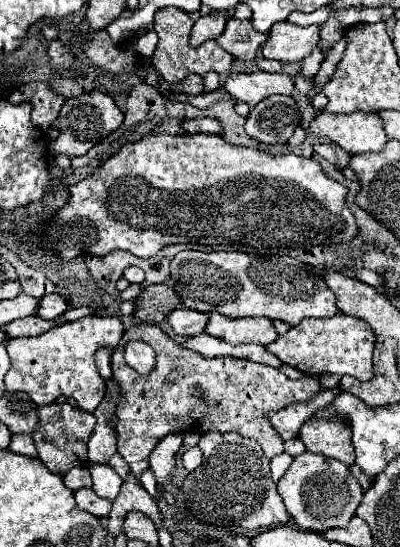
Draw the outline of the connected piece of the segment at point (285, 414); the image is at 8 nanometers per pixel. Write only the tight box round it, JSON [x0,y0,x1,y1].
[272,387,338,441]

